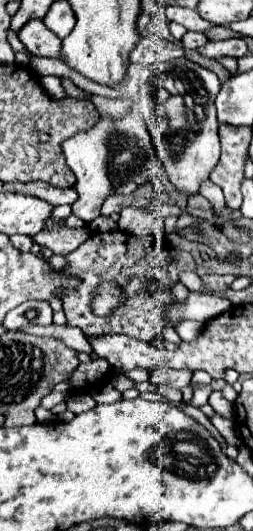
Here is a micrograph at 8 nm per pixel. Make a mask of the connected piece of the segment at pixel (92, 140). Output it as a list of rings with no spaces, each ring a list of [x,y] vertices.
[[[126,112],[120,120],[112,120],[108,116],[98,118],[92,128],[64,140],[62,152],[66,156],[66,164],[76,176],[74,188],[78,192],[78,200],[72,204],[72,214],[86,224],[100,216],[100,208],[110,194],[134,194],[136,188],[164,174],[152,136],[136,112]]]

